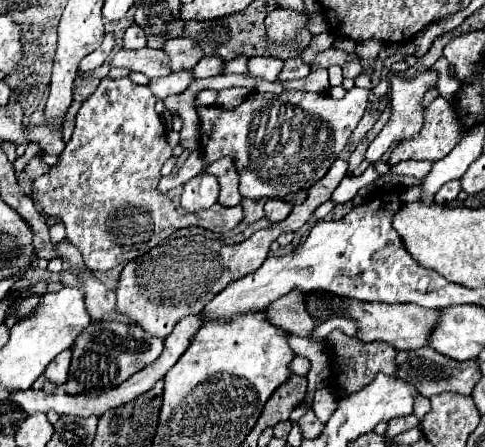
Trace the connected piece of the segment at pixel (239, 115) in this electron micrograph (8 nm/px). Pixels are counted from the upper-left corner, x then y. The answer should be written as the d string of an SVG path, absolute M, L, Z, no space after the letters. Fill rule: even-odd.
M351 88L341 100L331 98L327 92L311 94L301 90L289 90L279 96L255 92L255 94L249 94L247 100L233 110L219 108L215 104L203 106L195 102L193 106L201 120L201 150L205 158L205 166L199 174L205 174L207 166L213 164L215 160L229 156L239 172L239 192L243 198L249 198L249 200L283 198L299 190L309 190L315 182L319 182L327 174L335 158L345 148L351 132L357 128L361 116L365 114L367 96L369 96L369 90L363 90L363 88Z

